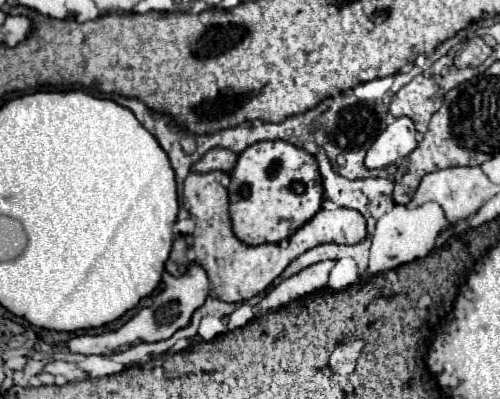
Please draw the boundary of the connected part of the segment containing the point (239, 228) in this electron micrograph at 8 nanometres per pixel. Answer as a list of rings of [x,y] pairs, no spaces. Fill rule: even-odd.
[[[258,141],[238,155],[230,171],[228,203],[234,235],[246,245],[278,243],[310,221],[322,205],[316,159],[288,141]]]

